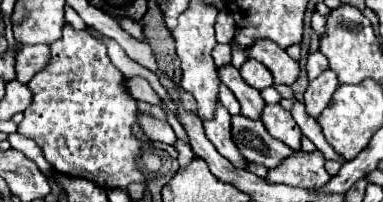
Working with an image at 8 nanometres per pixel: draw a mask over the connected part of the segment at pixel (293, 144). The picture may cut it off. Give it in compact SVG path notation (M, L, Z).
M267 104L263 110L263 124L271 136L283 140L293 150L301 150L303 134L289 110L281 108L279 104Z

